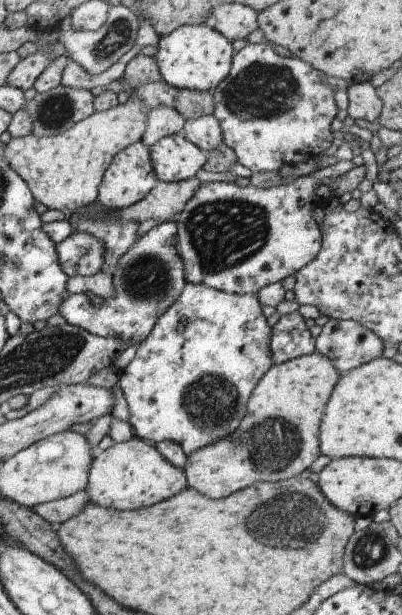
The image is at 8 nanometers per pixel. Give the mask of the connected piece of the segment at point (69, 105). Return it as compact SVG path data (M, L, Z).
M59 85L55 90L45 94L36 94L32 102L24 106L33 123L33 135L48 137L56 135L59 130L66 131L78 122L95 114L93 106L95 91L72 89Z

